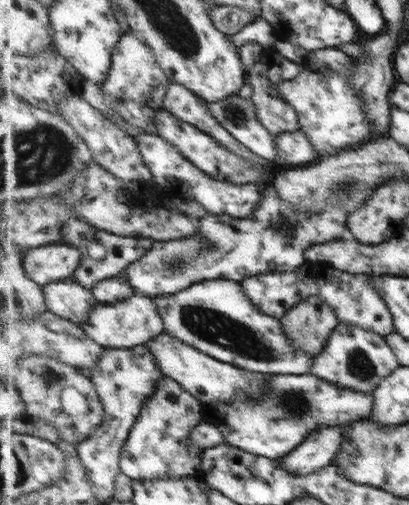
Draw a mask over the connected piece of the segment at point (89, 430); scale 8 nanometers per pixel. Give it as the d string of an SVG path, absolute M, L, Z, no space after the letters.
M46 354L31 355L21 360L20 366L22 372L17 384L22 389L27 413L50 422L57 429L59 440L76 447L93 437L97 427L104 422L105 409L90 376Z

